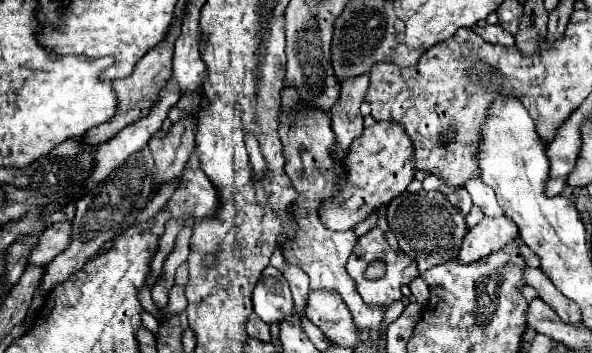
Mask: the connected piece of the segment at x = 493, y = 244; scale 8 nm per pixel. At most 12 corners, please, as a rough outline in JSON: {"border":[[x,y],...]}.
{"border":[[483,217],[467,231],[455,259],[473,263],[515,235],[509,217]]}

